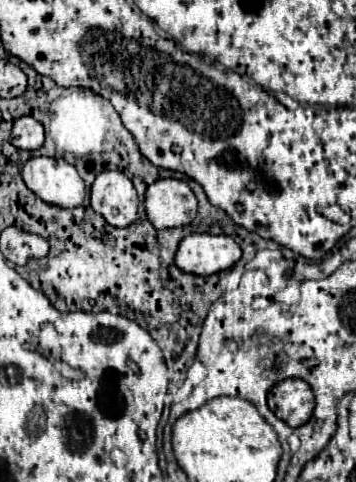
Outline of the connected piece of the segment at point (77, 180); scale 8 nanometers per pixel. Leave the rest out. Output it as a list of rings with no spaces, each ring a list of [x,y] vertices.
[[[31,157],[21,175],[25,185],[49,205],[79,207],[85,199],[83,179],[65,159]]]

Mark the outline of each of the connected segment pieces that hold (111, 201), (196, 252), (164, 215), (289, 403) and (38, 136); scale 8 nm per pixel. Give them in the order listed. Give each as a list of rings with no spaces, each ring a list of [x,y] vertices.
[[[103,171],[91,185],[91,207],[113,227],[127,227],[137,219],[137,191],[121,171]]]
[[[187,235],[175,253],[175,265],[199,277],[209,277],[233,267],[241,257],[239,245],[227,235]]]
[[[159,179],[153,185],[147,187],[145,193],[145,211],[149,221],[155,225],[155,229],[171,229],[171,227],[183,227],[191,223],[191,213],[197,211],[197,199],[189,185],[179,179]]]
[[[283,379],[267,395],[269,409],[289,427],[301,427],[315,409],[311,387],[303,379]]]
[[[25,115],[13,121],[11,145],[23,151],[35,151],[43,145],[43,125],[33,117]]]

